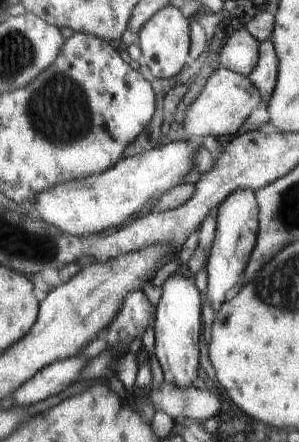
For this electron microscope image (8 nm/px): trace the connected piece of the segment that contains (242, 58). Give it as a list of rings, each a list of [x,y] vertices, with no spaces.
[[[245,28],[235,31],[226,40],[219,54],[220,65],[248,77],[257,65],[260,43]]]

